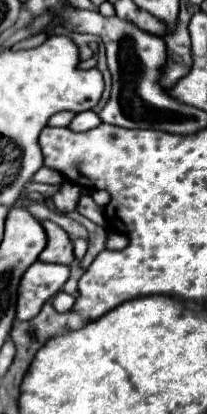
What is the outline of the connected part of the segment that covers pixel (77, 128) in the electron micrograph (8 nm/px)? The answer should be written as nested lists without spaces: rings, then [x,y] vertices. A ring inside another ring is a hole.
[[[86,110],[86,112],[80,112],[76,118],[74,118],[74,122],[70,122],[70,130],[74,130],[74,132],[86,132],[86,130],[92,130],[92,128],[96,128],[96,126],[100,126],[102,124],[102,120],[100,120],[100,116],[94,112],[94,110]]]

